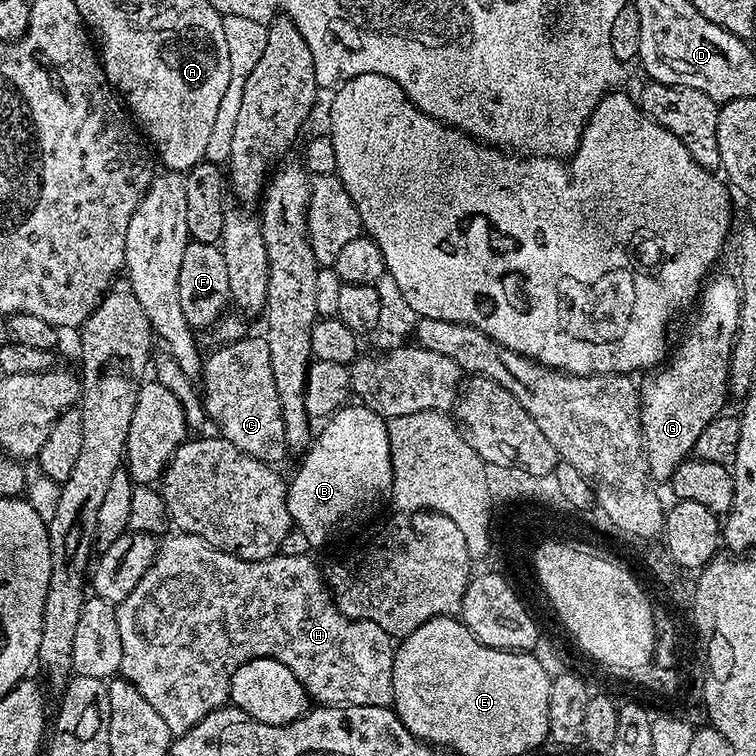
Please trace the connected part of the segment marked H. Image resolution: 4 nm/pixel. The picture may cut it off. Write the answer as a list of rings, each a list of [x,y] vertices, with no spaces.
[[[188,532],[175,534],[168,541],[159,545],[155,560],[142,574],[136,588],[120,604],[116,605],[116,617],[118,618],[118,635],[122,638],[122,662],[119,675],[130,681],[136,687],[138,694],[158,710],[162,722],[173,734],[189,732],[206,714],[225,707],[229,703],[228,688],[232,685],[232,675],[251,660],[258,658],[270,658],[282,662],[302,682],[302,686],[308,692],[313,701],[325,704],[375,704],[392,695],[392,661],[394,659],[394,640],[378,626],[369,620],[353,620],[344,615],[338,607],[327,583],[325,573],[320,573],[320,568],[308,556],[284,556],[277,554],[269,560],[243,560],[237,556],[226,554],[210,542],[206,542],[197,536],[191,536]]]

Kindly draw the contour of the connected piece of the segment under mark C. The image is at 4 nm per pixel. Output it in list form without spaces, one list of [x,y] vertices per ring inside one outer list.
[[[263,335],[248,336],[245,340],[236,340],[225,348],[220,348],[212,357],[203,361],[202,381],[203,409],[209,421],[217,424],[219,435],[228,440],[238,450],[258,458],[262,462],[276,466],[286,456],[284,423],[282,410],[278,402],[278,386],[274,382],[274,370],[270,370],[270,346]]]

